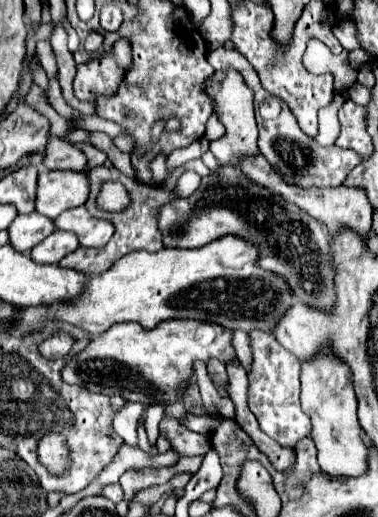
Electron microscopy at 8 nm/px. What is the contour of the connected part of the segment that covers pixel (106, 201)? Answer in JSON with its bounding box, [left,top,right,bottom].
[97,182,129,212]

